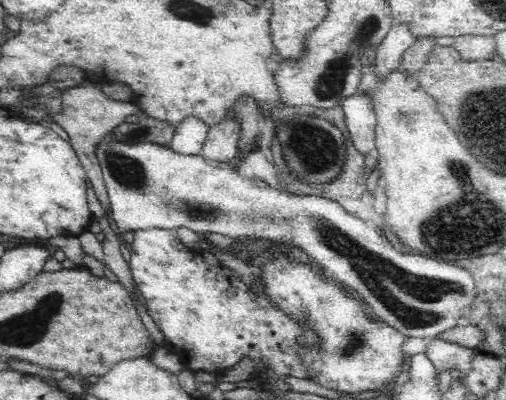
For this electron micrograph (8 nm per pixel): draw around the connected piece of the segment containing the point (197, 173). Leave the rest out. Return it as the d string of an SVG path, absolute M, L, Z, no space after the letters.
M102 139L100 140L100 143L94 147L93 153L94 157L98 159L97 164L100 168L104 189L109 201L109 207L111 208L110 214L121 232L148 228L176 230L178 227L188 227L190 231L212 232L213 234L232 237L249 235L259 236L262 234L262 236L268 236L268 238L274 240L290 240L297 246L304 248L304 251L308 253L310 257L313 257L330 275L334 276L337 280L340 280L349 288L354 289L354 291L357 291L369 303L371 309L374 310L374 313L381 319L383 325L387 325L396 333L408 337L421 337L429 340L443 331L448 331L448 329L456 327L458 325L456 321L462 319L462 317L466 315L466 311L472 307L472 303L476 302L476 281L474 281L474 278L472 278L468 269L461 268L460 266L454 265L454 263L438 263L438 261L428 259L428 257L422 257L422 255L404 255L404 253L398 253L398 251L392 247L392 244L384 239L384 235L379 235L376 232L373 224L367 224L360 218L346 213L339 205L336 205L327 199L310 197L307 194L303 197L292 197L292 199L288 199L263 183L254 185L247 179L238 177L233 172L233 169L210 166L202 155L184 155L182 153L176 153L167 145L161 146L160 144L154 143L122 143L122 141L104 141L104 139Z

